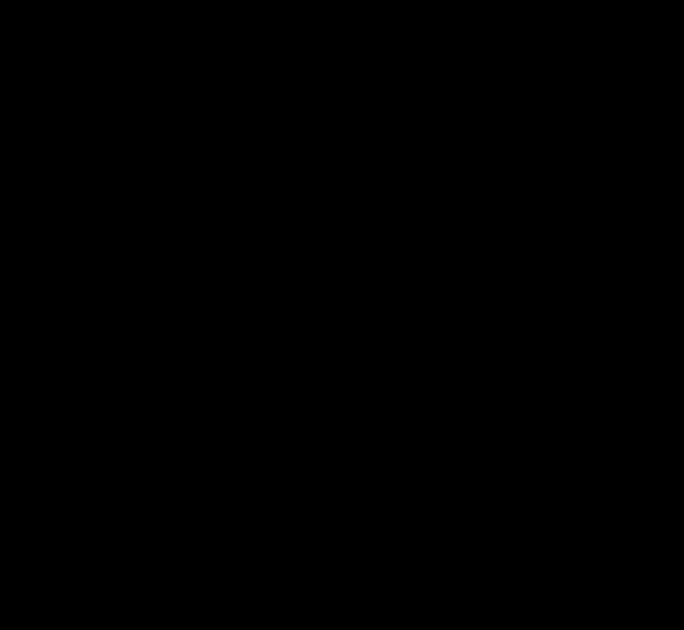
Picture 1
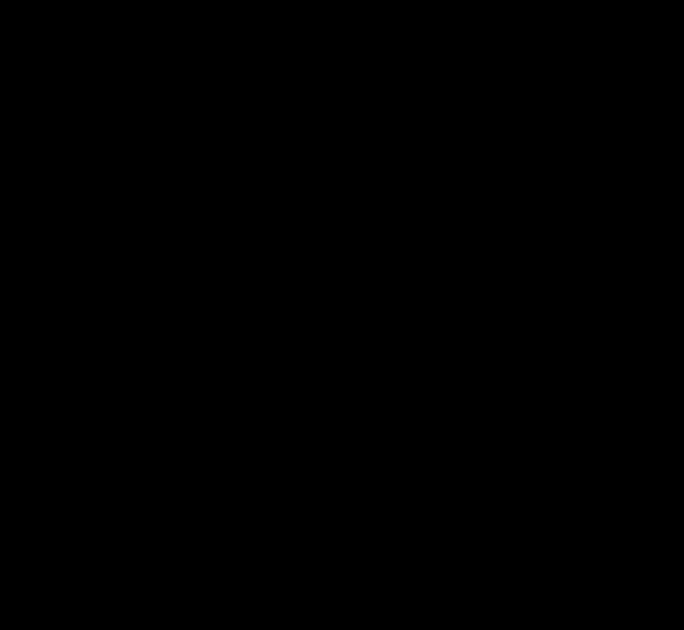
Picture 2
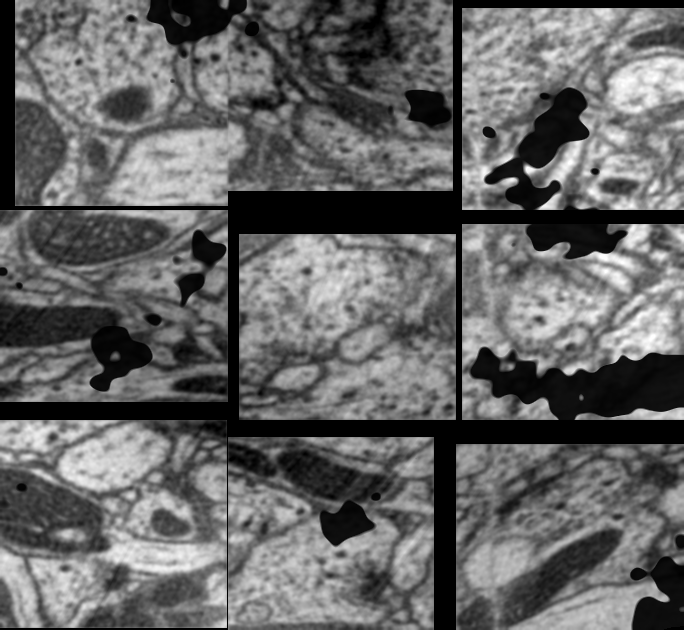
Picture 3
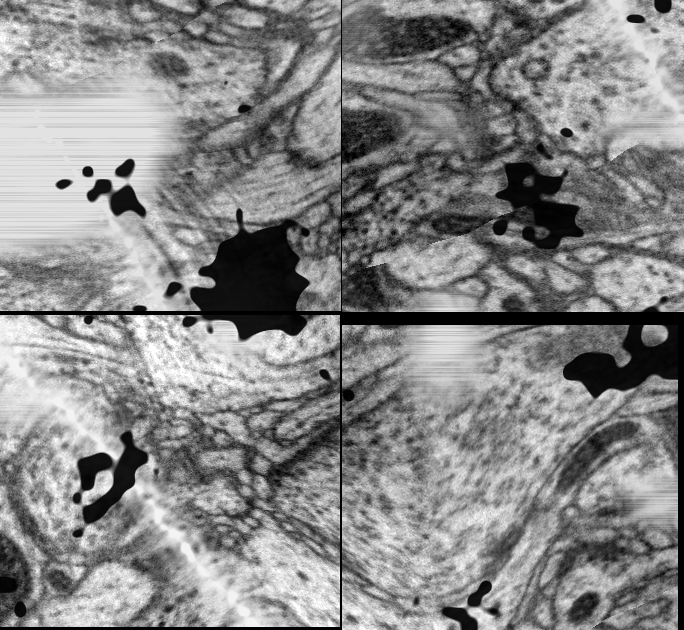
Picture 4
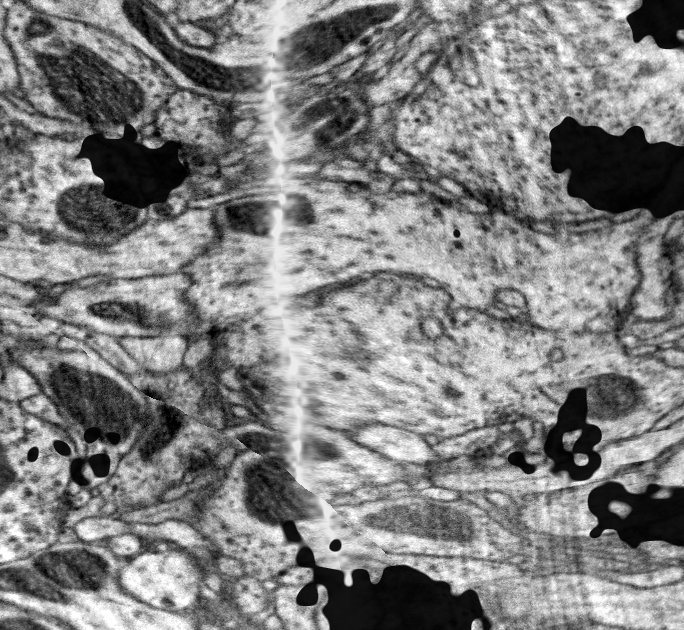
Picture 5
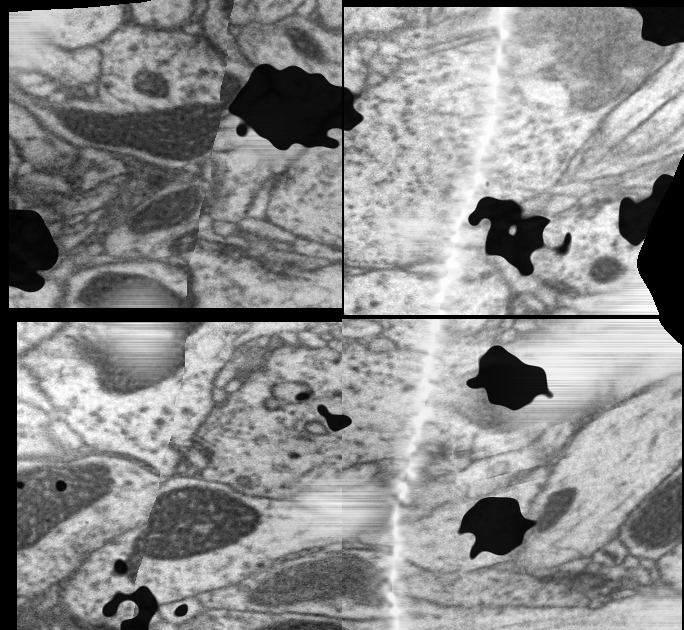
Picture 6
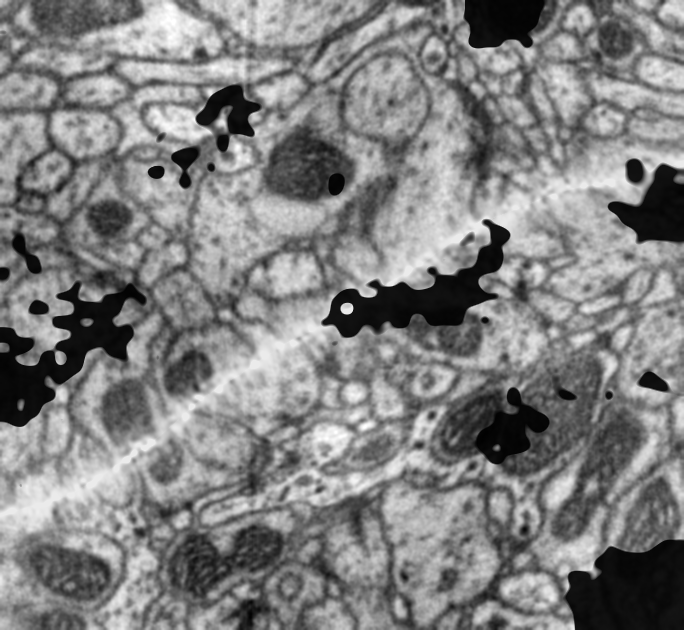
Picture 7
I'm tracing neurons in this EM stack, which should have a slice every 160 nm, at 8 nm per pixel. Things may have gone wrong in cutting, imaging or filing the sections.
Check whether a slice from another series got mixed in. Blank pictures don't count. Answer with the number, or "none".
7

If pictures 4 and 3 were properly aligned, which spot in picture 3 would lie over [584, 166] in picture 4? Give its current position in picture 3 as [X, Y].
[261, 399]

